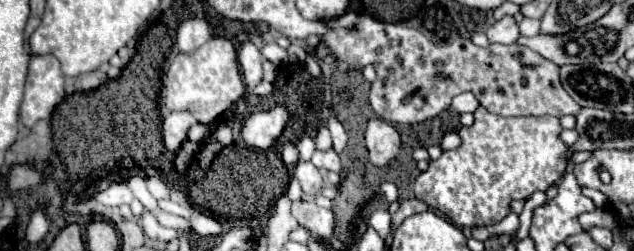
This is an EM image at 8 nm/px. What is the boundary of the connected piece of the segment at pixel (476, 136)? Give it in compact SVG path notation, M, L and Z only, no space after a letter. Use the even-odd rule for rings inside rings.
M482 105L474 111L474 125L472 127L462 127L460 129L460 137L462 137L462 145L460 147L456 147L456 149L452 149L452 151L444 151L442 153L442 157L440 159L434 159L434 161L430 161L430 165L428 165L428 169L426 171L422 171L420 175L418 175L418 179L416 179L416 183L414 183L414 193L416 193L416 197L420 199L420 201L424 201L424 203L428 203L432 209L436 209L436 211L442 211L444 215L448 215L458 227L488 227L488 225L496 225L496 223L500 223L508 213L510 213L510 201L514 201L514 199L526 199L530 193L534 193L534 191L546 191L550 185L554 185L562 175L564 175L564 171L566 171L566 161L562 159L564 155L566 155L566 145L558 139L558 135L560 135L560 131L562 131L562 127L560 127L560 121L558 121L558 117L552 117L552 115L544 115L544 117L500 117L500 115L494 115L494 113L490 113L490 111L486 111Z

